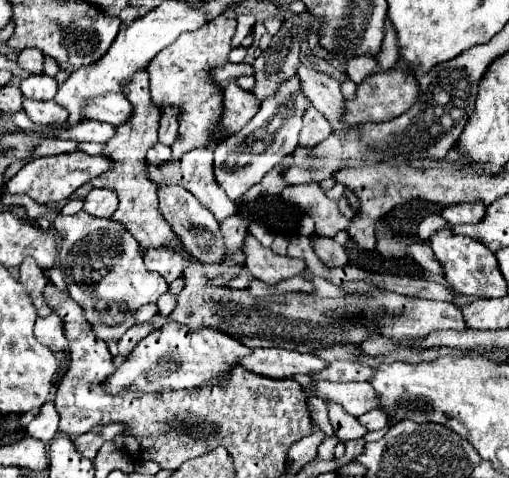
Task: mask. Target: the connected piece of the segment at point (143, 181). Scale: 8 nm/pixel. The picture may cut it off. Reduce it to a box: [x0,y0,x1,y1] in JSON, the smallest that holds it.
[92,73,182,251]

